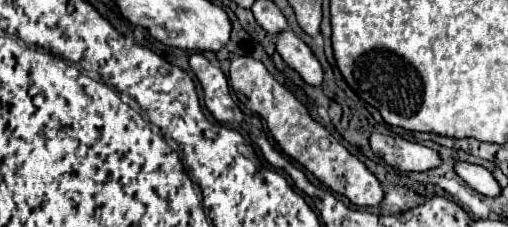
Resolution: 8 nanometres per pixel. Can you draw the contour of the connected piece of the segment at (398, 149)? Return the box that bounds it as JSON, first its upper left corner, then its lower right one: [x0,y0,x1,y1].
[370,134,442,172]

